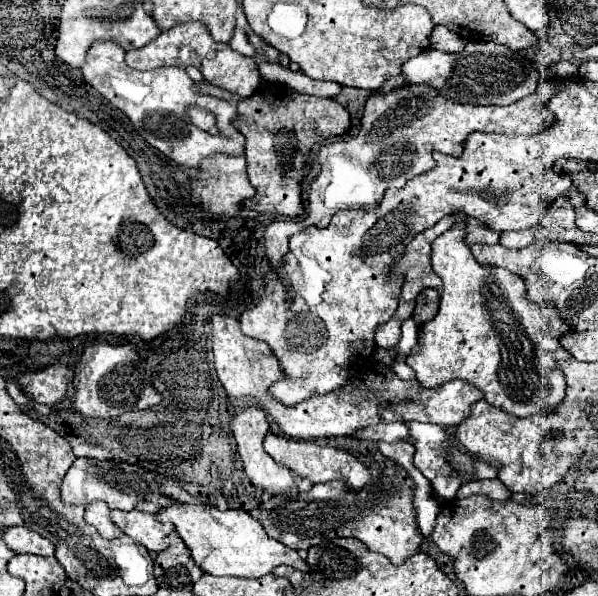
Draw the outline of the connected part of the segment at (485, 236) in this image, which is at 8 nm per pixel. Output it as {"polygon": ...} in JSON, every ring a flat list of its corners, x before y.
{"polygon":[[467,218,465,231,467,232,465,242,470,246,499,243,500,232,482,226,475,218]]}

